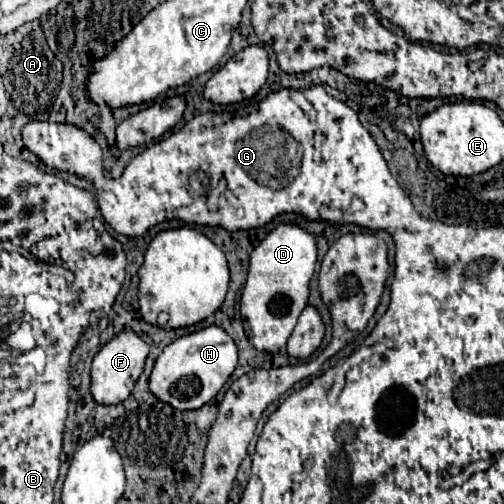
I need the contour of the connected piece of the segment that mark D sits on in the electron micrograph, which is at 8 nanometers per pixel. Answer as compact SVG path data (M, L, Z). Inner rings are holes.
M280 224L272 230L250 254L248 278L240 298L240 314L248 324L250 342L256 350L278 352L286 348L286 340L292 334L298 316L308 304L310 278L316 266L316 240L306 230Z

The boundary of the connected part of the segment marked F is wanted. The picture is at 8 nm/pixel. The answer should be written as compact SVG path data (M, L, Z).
M132 330L120 332L110 342L106 342L102 346L102 350L92 360L90 392L92 392L94 402L96 404L118 404L118 402L124 402L130 396L138 376L144 370L144 362L146 362L148 350L150 350L148 344Z

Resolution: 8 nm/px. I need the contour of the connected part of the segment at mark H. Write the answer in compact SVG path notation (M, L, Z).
M208 326L168 344L156 358L148 378L150 392L176 410L196 410L208 404L238 364L238 348L222 328Z

